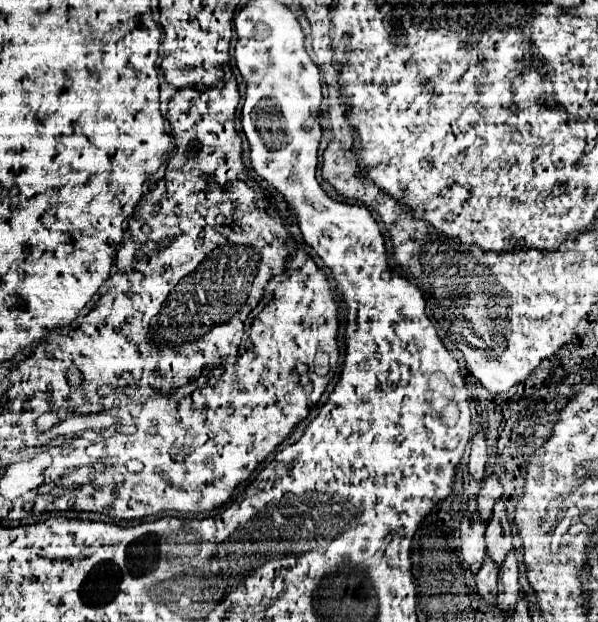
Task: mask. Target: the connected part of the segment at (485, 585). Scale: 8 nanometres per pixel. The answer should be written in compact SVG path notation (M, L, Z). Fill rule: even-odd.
M485 558L481 570L477 572L477 594L483 598L487 606L491 606L497 600L497 568L491 558Z

